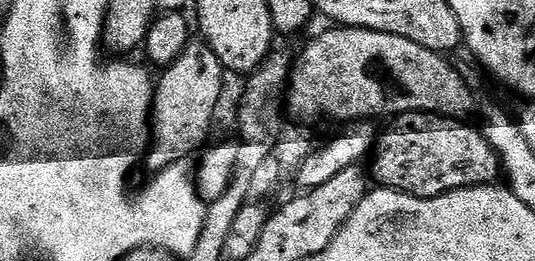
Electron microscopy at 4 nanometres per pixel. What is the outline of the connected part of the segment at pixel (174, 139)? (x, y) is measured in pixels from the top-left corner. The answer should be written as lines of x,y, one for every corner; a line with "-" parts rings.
193,38
188,41
188,45
171,68
163,69
159,76
154,84
150,117
152,153
148,156
148,164
153,173
161,172
172,164
187,161
187,156
195,148
205,147
204,139
212,128
212,119
216,116
216,107
219,106
220,95
224,92
226,69
218,54
214,54
214,50
210,50
210,46
203,39

